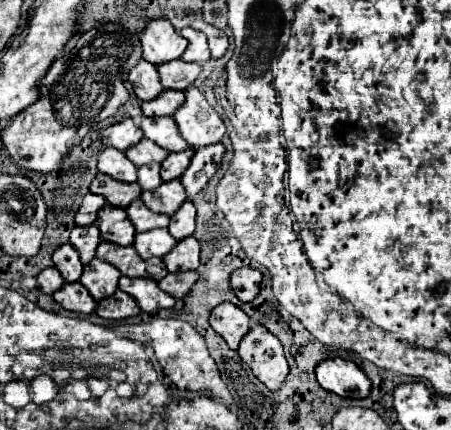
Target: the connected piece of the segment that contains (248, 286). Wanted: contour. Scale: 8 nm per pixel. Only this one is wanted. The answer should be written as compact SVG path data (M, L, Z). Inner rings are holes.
M250 266L238 268L230 276L230 286L240 302L252 302L260 292L260 282L262 282L262 274Z

